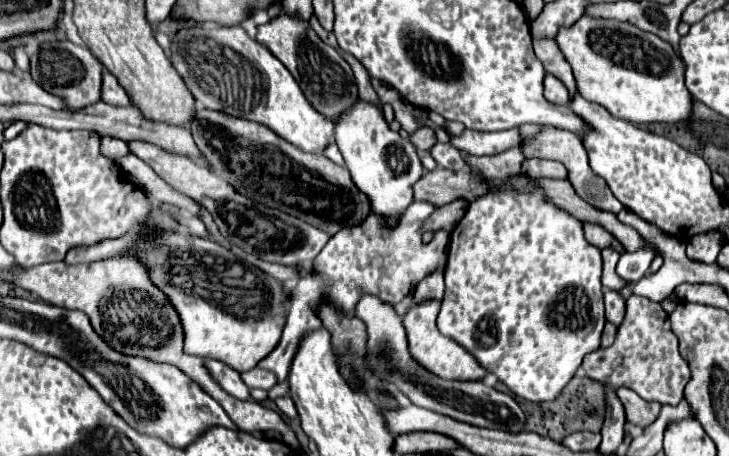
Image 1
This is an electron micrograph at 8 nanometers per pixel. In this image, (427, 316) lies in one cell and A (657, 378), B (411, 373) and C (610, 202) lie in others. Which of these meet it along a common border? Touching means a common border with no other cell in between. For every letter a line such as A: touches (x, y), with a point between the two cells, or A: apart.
A: apart
B: touches (425, 367)
C: apart

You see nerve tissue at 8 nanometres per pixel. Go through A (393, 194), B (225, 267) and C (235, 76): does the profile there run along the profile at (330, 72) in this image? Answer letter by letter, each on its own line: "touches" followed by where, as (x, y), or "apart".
A: touches (346, 111)
B: apart
C: touches (294, 79)

